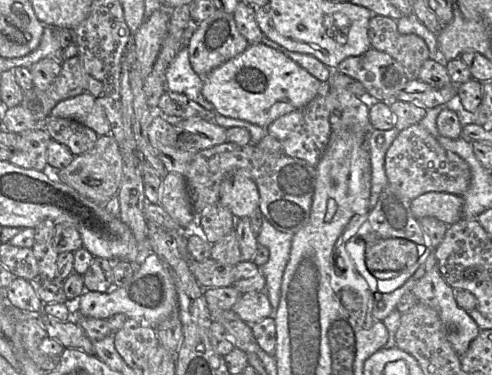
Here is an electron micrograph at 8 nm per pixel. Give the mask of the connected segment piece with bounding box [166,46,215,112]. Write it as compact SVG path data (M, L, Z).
M182 46L166 72L168 90L185 95L203 108L213 111L214 105L202 94L203 79L195 73L190 60L187 46Z

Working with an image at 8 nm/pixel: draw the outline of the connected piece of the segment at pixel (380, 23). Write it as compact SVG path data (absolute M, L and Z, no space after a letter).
M375 15L369 22L368 36L372 47L399 62L409 79L417 79L422 64L430 58L425 41L415 34L401 34L392 18Z

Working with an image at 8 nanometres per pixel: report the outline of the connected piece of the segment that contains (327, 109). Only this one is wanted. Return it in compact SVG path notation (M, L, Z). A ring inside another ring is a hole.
M328 83L323 84L322 91L309 103L277 118L267 127L267 133L281 143L283 153L305 160L314 167L319 163L329 143L332 133L330 114L335 107L335 91L329 91Z

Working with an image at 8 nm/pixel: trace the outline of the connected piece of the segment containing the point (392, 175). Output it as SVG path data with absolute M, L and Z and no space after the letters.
M420 124L399 131L385 155L388 183L409 201L428 192L445 192L462 196L469 188L471 171L468 163L444 148Z

